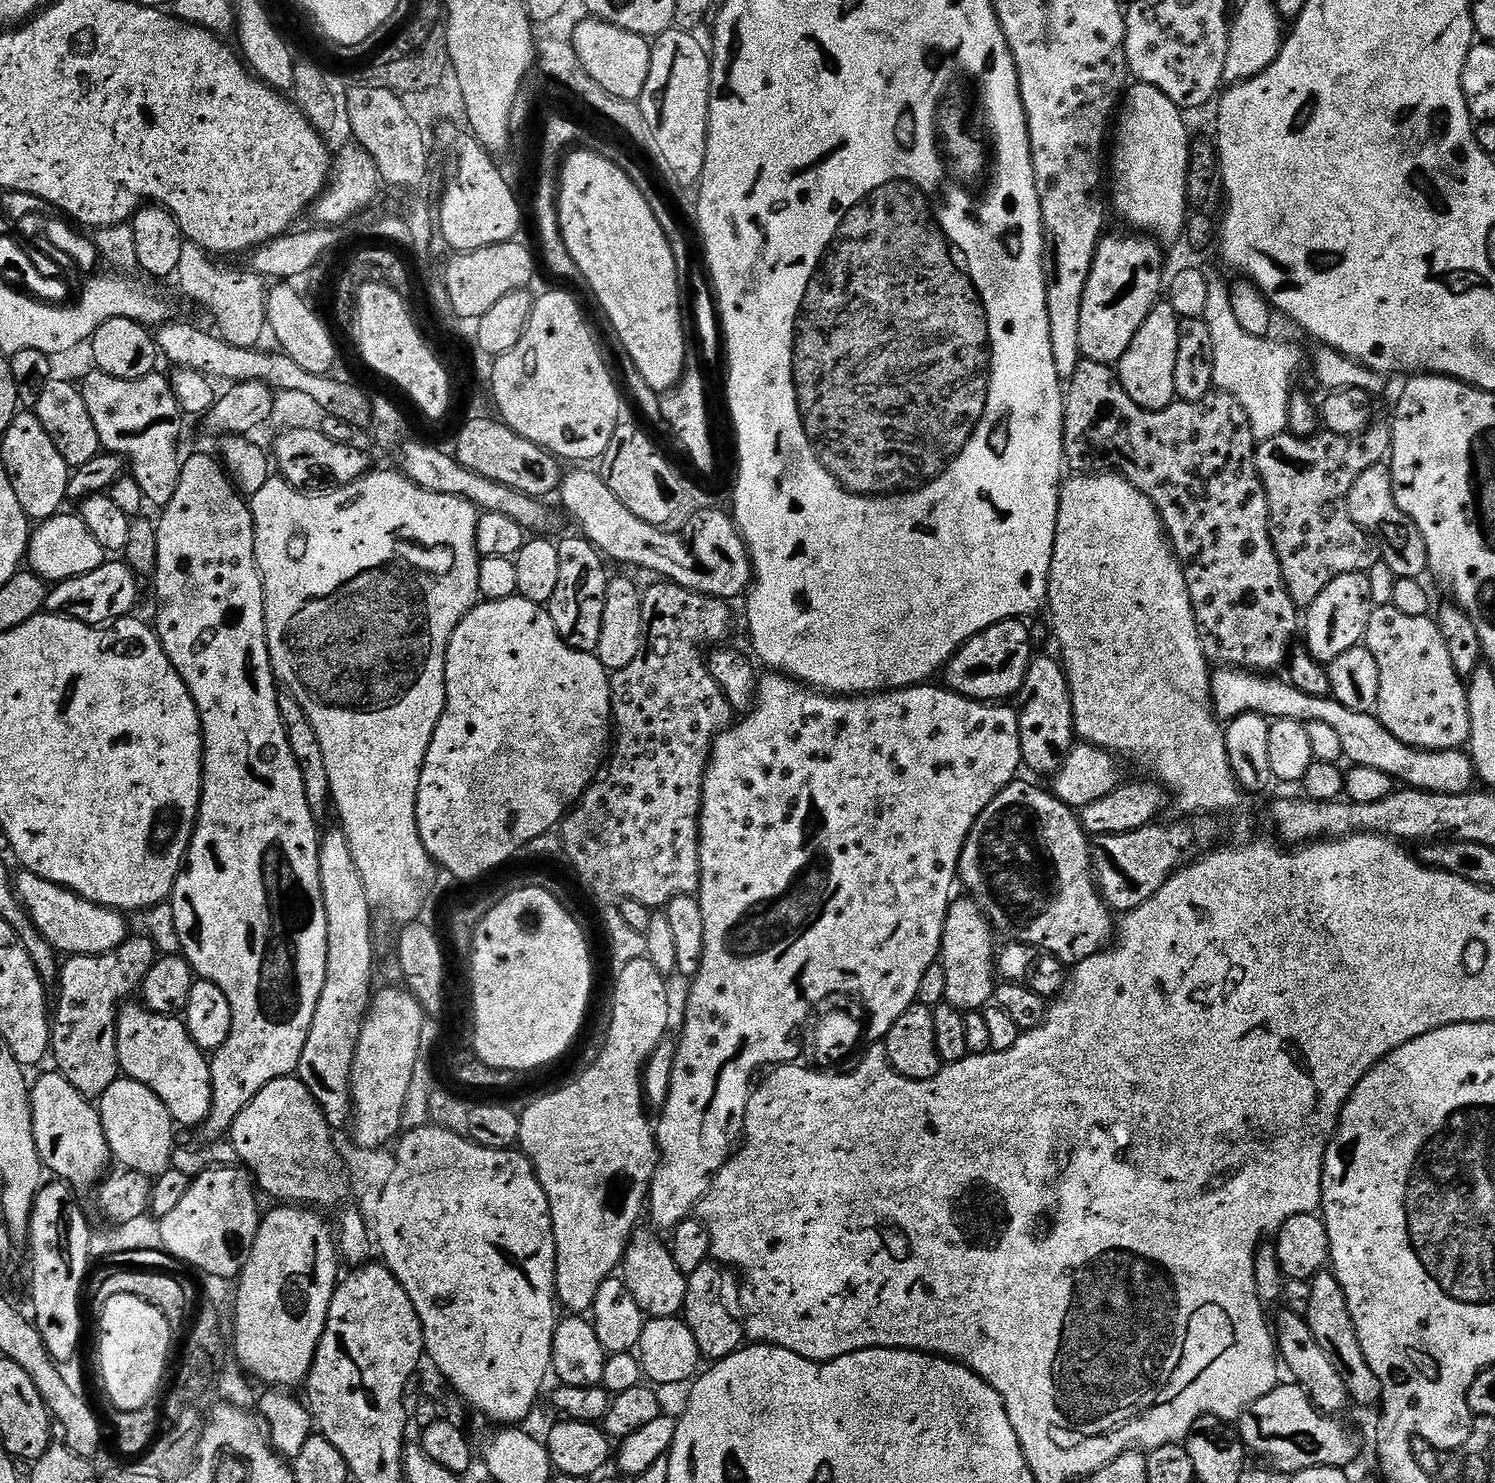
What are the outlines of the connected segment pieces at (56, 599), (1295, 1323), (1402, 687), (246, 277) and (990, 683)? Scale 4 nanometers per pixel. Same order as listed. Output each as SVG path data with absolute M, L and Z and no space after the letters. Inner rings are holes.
M106 560L98 570L90 574L59 581L48 593L46 610L66 613L78 621L92 625L107 625L109 622L129 615L138 598L139 579L132 568L122 560Z
M1283 1310L1274 1316L1274 1339L1278 1349L1279 1359L1293 1381L1304 1389L1304 1393L1312 1399L1313 1404L1325 1414L1340 1414L1350 1397L1346 1390L1346 1382L1342 1382L1342 1374L1334 1370L1334 1362L1326 1358L1322 1346L1318 1346L1314 1334L1310 1334L1310 1326L1307 1319L1301 1313L1291 1310ZM1288 1367L1288 1368L1287 1368Z
M1391 606L1373 607L1363 643L1370 654L1374 654L1374 662L1378 662L1378 702L1374 715L1394 738L1432 752L1467 745L1470 734L1468 690L1465 681L1454 670L1454 662L1450 662L1450 650L1446 650L1446 642L1442 642L1442 634L1431 615L1410 618Z
M185 241L182 248L181 261L178 262L176 282L179 282L181 290L194 302L204 306L214 316L217 333L228 345L241 347L242 349L255 349L264 332L267 329L267 289L265 277L251 270L224 270L214 266L209 253L197 246L192 241Z
M1018 618L1003 620L968 639L945 665L945 685L960 696L981 702L1002 702L1015 697L1032 657L1030 632L1025 624Z

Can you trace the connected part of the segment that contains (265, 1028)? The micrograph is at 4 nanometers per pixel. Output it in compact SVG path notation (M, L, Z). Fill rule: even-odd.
M196 452L189 460L187 457L187 459L181 463L178 490L174 490L174 498L170 498L170 502L162 509L159 515L160 520L158 519L158 523L156 524L158 558L156 559L156 570L154 573L154 581L156 580L156 620L154 619L154 627L156 635L160 637L160 645L164 647L166 654L170 658L170 662L178 670L182 682L186 682L186 686L190 690L190 694L198 706L200 725L202 726L202 734L204 735L204 777L202 778L202 790L200 791L200 809L198 810L198 818L196 819L196 829L194 830L192 841L188 847L188 858L185 860L183 868L180 869L176 884L172 888L170 907L174 912L174 924L177 927L178 938L181 939L181 953L184 959L188 961L189 966L192 967L193 973L195 973L199 979L214 982L214 986L218 986L218 990L222 990L222 994L226 994L226 1002L230 1002L230 1034L226 1038L226 1042L222 1042L222 1046L211 1053L210 1056L210 1063L212 1066L212 1105L210 1106L210 1114L204 1119L202 1131L204 1131L205 1136L203 1139L211 1142L214 1140L223 1140L231 1133L234 1118L238 1118L238 1114L242 1114L242 1110L255 1098L258 1094L258 1090L262 1090L270 1082L280 1079L281 1076L293 1075L293 1073L299 1069L302 1050L306 1046L306 1038L310 1034L310 1026L314 1022L314 1010L318 1006L318 998L322 998L322 986L326 986L328 939L326 938L326 906L322 906L322 886L320 885L321 833L319 831L316 832L318 820L311 814L310 802L306 802L306 786L302 786L302 770L298 770L298 762L290 750L290 742L286 738L286 730L282 726L282 718L278 710L278 681L275 674L272 672L270 652L268 650L268 643L266 642L266 626L264 625L264 579L260 576L260 571L256 565L256 531L254 530L254 518L252 517L249 501L238 491L236 485L232 482L232 477L224 471L224 465L220 463L215 455L207 456L204 452Z

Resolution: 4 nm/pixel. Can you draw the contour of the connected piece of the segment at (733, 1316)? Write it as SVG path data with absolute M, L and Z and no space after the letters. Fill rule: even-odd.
M709 1262L698 1266L694 1274L688 1277L686 1286L686 1302L682 1319L684 1323L690 1326L690 1334L694 1334L694 1342L698 1342L698 1350L705 1361L715 1362L734 1354L745 1343L744 1326L741 1317L738 1315L738 1284L734 1279L733 1273L727 1267L721 1266L715 1262Z

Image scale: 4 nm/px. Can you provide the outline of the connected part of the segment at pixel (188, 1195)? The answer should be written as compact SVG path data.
M243 1166L207 1168L204 1173L191 1181L174 1210L158 1220L161 1240L159 1243L163 1251L171 1254L173 1258L180 1261L181 1265L188 1267L189 1264L192 1268L201 1268L208 1276L239 1277L260 1229L262 1207L260 1208L259 1202L256 1201L256 1196L258 1197L258 1188L252 1173L247 1168Z

